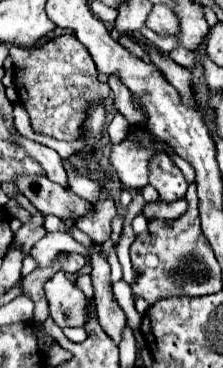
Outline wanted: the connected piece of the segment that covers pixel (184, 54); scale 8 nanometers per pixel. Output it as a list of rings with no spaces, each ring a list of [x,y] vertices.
[[[177,48],[175,52],[171,52],[169,58],[173,58],[173,62],[177,62],[181,66],[187,66],[187,68],[191,68],[195,64],[195,54],[191,54],[191,52],[183,50],[183,48]]]

